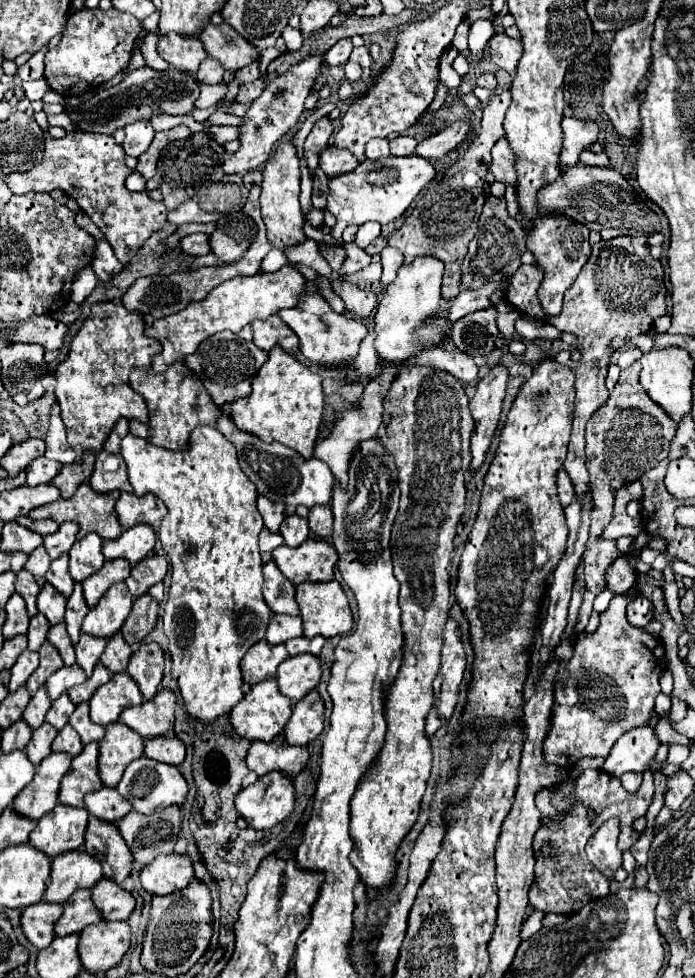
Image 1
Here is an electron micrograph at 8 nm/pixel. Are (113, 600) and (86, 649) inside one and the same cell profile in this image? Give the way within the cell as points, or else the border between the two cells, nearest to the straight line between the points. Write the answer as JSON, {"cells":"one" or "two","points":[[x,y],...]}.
{"cells":"two","points":[[81,632],[89,633],[90,635],[96,635],[96,637],[105,637],[106,639],[108,639]]}

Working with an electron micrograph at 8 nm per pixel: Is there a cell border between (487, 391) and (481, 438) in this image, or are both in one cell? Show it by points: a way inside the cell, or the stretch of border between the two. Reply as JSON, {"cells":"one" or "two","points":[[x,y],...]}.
{"cells":"one","points":[[485,410]]}

